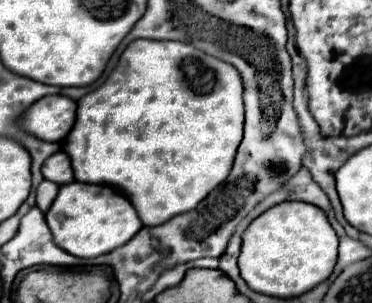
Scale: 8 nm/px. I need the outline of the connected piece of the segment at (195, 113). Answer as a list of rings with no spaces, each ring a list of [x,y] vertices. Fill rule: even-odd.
[[[136,39],[132,45],[126,47],[126,51],[122,53],[116,69],[110,73],[106,83],[102,87],[98,87],[96,91],[84,95],[78,101],[76,125],[72,127],[72,131],[70,131],[70,135],[66,137],[66,143],[64,143],[64,151],[72,159],[76,181],[80,181],[80,183],[108,183],[108,185],[116,185],[116,187],[124,189],[130,195],[130,201],[136,207],[140,221],[148,227],[160,225],[160,223],[172,219],[174,215],[180,215],[184,211],[194,209],[232,171],[232,163],[234,163],[234,157],[236,157],[236,149],[242,141],[242,129],[244,129],[244,99],[242,99],[242,93],[244,93],[244,89],[242,89],[240,73],[230,63],[224,63],[222,59],[216,59],[216,57],[212,57],[212,55],[208,55],[208,53],[204,53],[204,51],[200,51],[200,49],[182,41]]]

